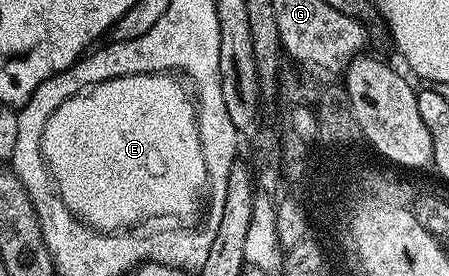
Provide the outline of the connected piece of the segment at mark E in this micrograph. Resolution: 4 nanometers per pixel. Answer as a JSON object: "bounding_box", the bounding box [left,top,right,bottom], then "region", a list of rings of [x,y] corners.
{"bounding_box":[40,72,203,228],"region":[[[149,72],[148,74],[132,74],[124,78],[112,78],[99,84],[92,84],[80,94],[68,98],[48,118],[48,126],[44,126],[40,144],[46,144],[46,160],[54,168],[54,176],[58,176],[58,184],[62,184],[62,196],[66,196],[66,204],[74,208],[74,212],[82,212],[90,224],[102,224],[102,228],[114,228],[114,224],[130,224],[130,220],[138,220],[138,216],[148,216],[146,212],[194,212],[194,204],[198,204],[198,188],[202,188],[203,164],[198,153],[197,137],[194,134],[193,112],[187,104],[186,96],[168,72]]]}

